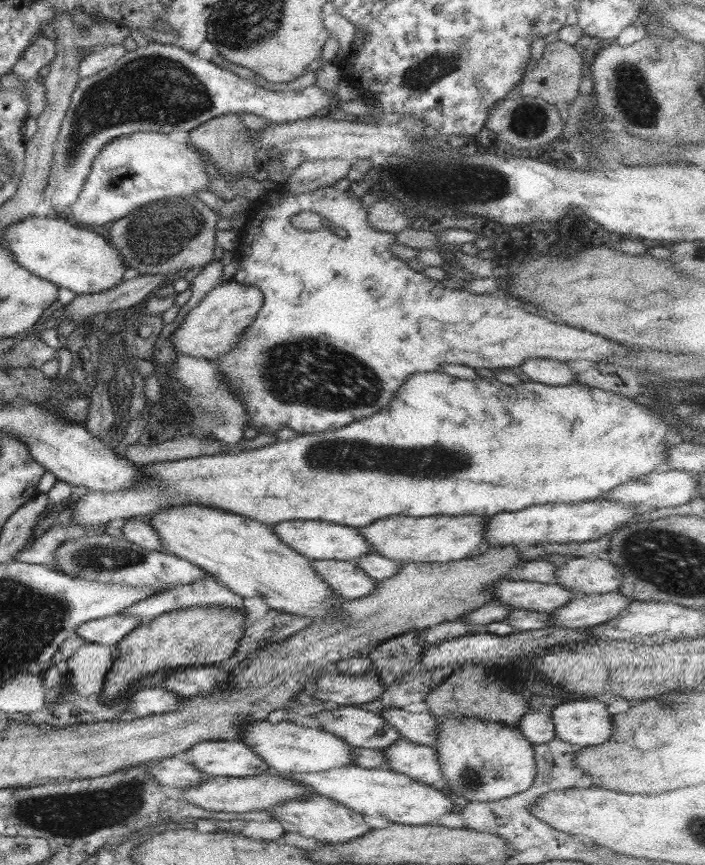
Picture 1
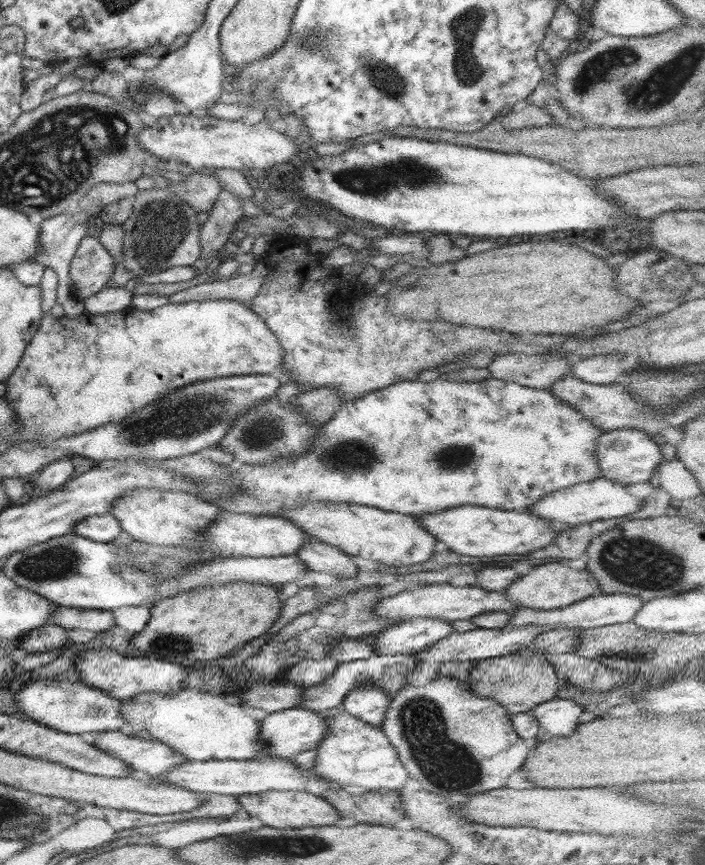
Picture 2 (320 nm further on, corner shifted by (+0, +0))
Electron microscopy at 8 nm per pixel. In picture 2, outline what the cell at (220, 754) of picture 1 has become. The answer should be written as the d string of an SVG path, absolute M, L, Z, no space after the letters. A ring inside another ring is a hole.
M122 731L99 732L94 738L96 749L123 760L138 772L154 777L190 761L167 744L124 735Z

